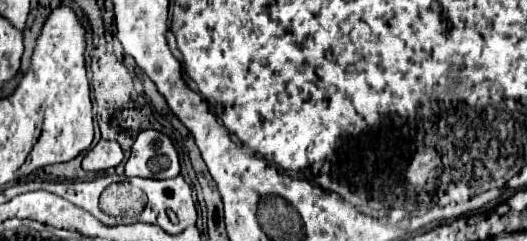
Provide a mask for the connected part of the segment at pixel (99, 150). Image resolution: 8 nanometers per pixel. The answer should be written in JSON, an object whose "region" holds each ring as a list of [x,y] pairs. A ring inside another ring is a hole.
{"region":[[[99,140],[83,158],[83,170],[101,172],[117,166],[123,160],[123,150],[113,140]]]}

